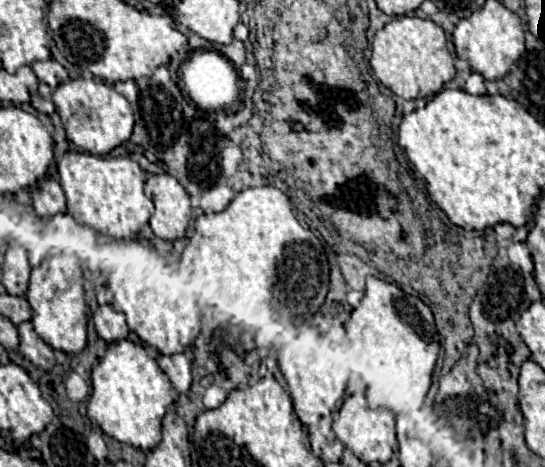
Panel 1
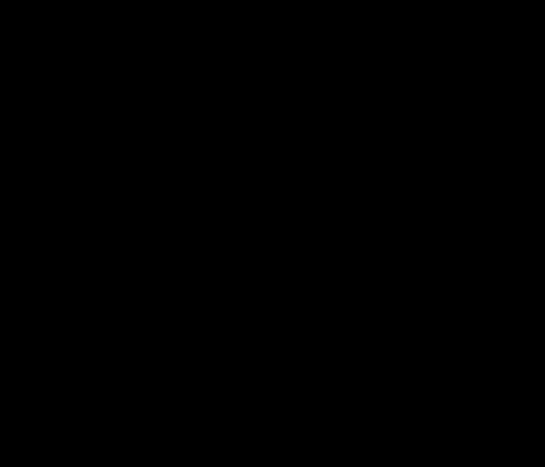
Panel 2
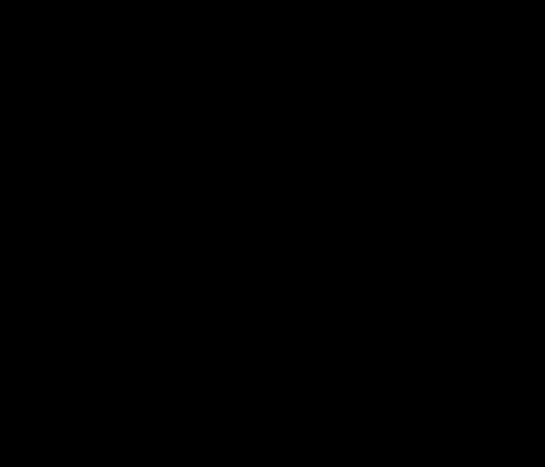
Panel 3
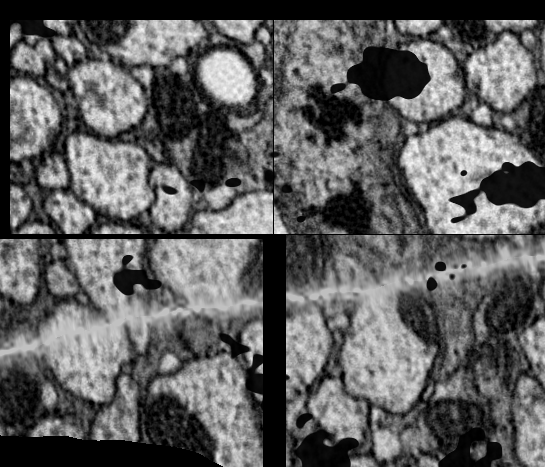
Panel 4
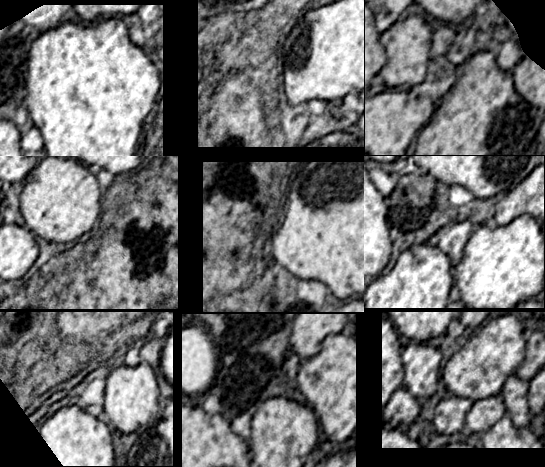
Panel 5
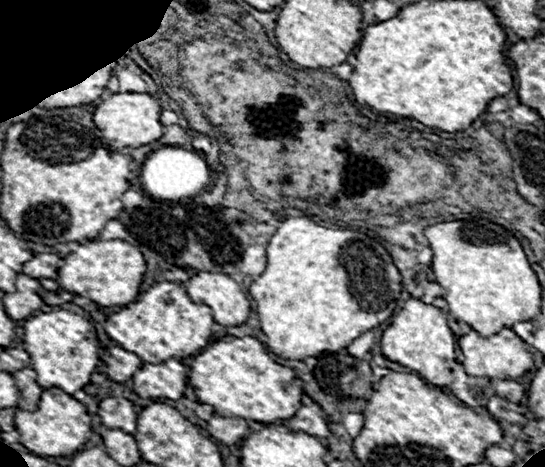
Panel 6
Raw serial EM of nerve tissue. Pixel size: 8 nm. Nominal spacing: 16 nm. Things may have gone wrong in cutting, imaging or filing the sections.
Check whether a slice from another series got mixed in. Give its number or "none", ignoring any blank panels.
none

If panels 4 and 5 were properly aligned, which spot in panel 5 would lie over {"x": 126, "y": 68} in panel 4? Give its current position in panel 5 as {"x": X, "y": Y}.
{"x": 249, "y": 443}

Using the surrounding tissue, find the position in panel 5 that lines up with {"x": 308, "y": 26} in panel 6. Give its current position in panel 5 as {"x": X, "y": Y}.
{"x": 57, "y": 210}

